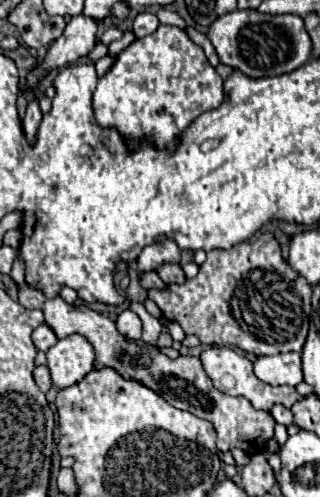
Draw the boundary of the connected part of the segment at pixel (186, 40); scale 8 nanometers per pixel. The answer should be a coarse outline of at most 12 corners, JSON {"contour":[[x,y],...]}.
{"contour":[[158,26],[98,80],[98,126],[166,150],[218,108],[202,46]]}

